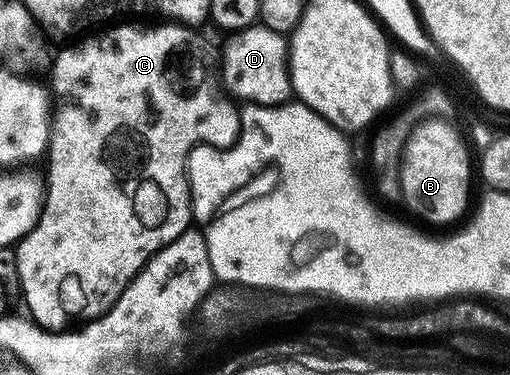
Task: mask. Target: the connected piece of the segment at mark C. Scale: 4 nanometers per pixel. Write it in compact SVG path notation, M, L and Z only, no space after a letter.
M179 23L165 24L165 29L160 25L152 25L149 29L143 29L140 25L115 25L108 27L113 29L105 28L100 31L105 33L100 33L97 37L85 36L85 41L81 45L72 45L69 49L62 50L57 55L56 62L53 60L50 65L50 93L54 98L54 108L50 113L50 132L46 150L48 173L46 172L44 206L35 227L18 242L16 254L19 292L24 293L24 301L29 309L27 312L39 328L49 331L64 331L77 323L87 323L101 317L120 298L122 291L126 291L128 284L140 274L144 264L159 249L174 243L178 235L189 229L194 221L192 188L188 186L189 157L197 147L235 145L237 137L240 136L240 109L232 106L233 102L219 88L216 90L214 86L208 85L207 79L204 78L204 49L196 45L200 37L196 34L199 32L195 28Z

